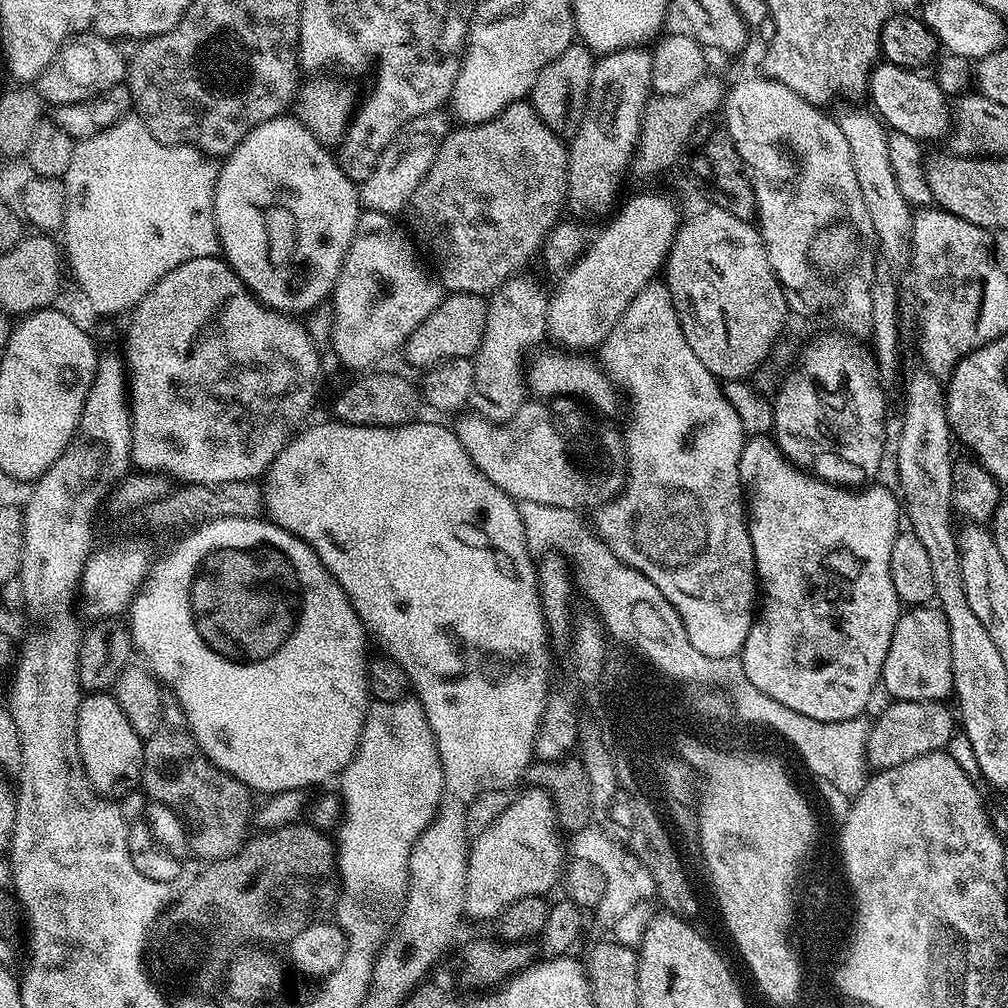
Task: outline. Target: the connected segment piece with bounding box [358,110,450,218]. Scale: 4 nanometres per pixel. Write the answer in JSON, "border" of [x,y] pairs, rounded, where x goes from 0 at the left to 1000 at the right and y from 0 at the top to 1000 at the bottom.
{"border":[[[434,109],[427,113],[419,113],[403,121],[403,125],[399,125],[396,133],[379,149],[371,169],[367,169],[367,177],[356,180],[357,201],[362,207],[377,209],[392,216],[404,207],[411,188],[415,188],[415,181],[423,177],[423,169],[427,169],[431,153],[435,153],[438,141],[444,135],[444,119],[446,120],[446,115],[443,110]]]}

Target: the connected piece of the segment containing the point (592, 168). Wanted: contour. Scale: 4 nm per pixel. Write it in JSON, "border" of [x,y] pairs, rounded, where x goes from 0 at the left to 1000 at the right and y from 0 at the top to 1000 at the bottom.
{"border":[[[638,47],[618,48],[612,52],[604,52],[596,55],[594,59],[587,64],[587,76],[585,77],[585,89],[583,90],[583,104],[579,110],[577,121],[573,125],[571,132],[565,136],[563,143],[563,196],[562,199],[563,205],[567,206],[567,210],[571,214],[595,214],[598,210],[606,211],[609,203],[612,201],[611,193],[615,190],[615,186],[619,183],[619,174],[624,174],[627,166],[627,155],[633,146],[635,137],[635,126],[637,125],[637,117],[639,116],[639,105],[645,98],[645,88],[647,86],[647,53],[640,50]]]}

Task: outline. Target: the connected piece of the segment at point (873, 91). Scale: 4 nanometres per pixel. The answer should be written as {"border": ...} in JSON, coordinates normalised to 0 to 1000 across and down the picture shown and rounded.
{"border":[[[880,62],[870,63],[861,76],[860,94],[865,95],[864,106],[885,131],[894,131],[914,141],[929,139],[941,134],[945,125],[945,108],[941,96],[924,74],[913,69],[887,65]]]}

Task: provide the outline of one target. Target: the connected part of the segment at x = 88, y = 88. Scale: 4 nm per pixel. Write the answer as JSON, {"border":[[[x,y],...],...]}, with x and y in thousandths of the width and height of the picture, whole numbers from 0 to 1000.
{"border":[[[82,32],[79,36],[70,36],[54,54],[50,65],[34,80],[34,86],[40,92],[45,104],[68,103],[91,99],[97,93],[113,85],[124,82],[125,56],[118,52],[116,45],[106,36],[95,36],[92,32]]]}

